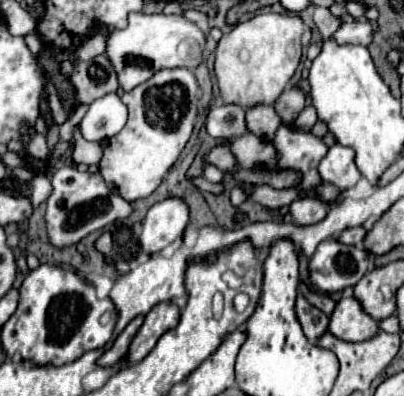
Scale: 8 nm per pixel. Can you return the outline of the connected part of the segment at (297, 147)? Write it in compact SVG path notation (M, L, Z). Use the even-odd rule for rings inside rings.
M282 124L272 144L278 152L278 170L298 168L304 174L298 188L306 190L322 182L316 170L318 162L328 152L328 146L322 142L322 138L316 138L312 132L300 132L294 126Z

